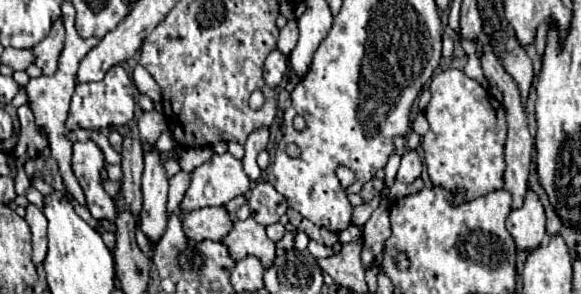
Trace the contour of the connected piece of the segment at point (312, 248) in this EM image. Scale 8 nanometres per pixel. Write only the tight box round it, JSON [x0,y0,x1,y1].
[309,241,335,259]

